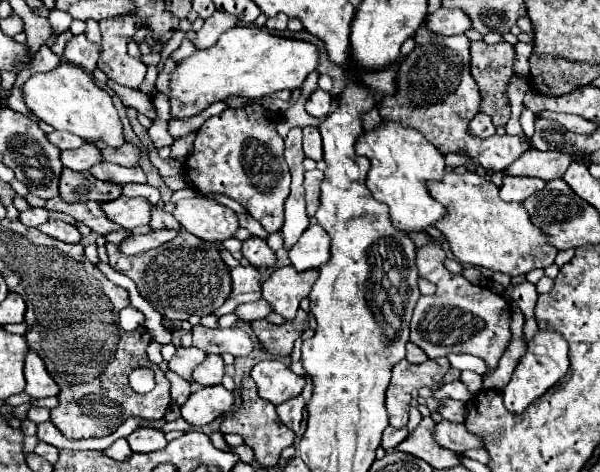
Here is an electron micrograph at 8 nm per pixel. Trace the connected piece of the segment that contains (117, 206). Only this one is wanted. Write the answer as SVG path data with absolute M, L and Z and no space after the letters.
M117 197L113 201L101 203L103 213L107 215L107 219L111 219L113 223L125 227L125 229L135 229L139 225L149 225L151 219L151 203L143 197Z

